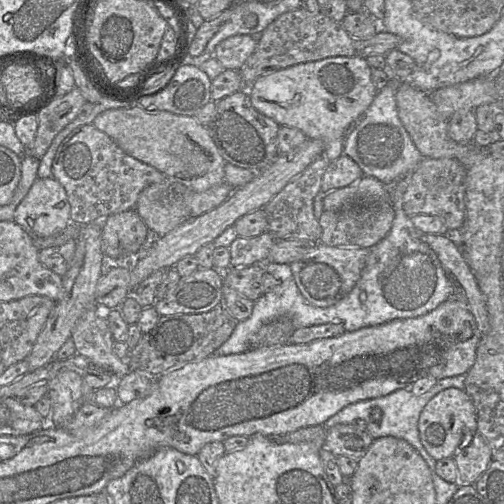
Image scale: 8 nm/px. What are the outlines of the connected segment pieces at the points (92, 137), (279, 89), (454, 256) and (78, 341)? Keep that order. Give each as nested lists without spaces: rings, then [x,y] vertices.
[[[92,124],[76,128],[61,142],[52,162],[52,175],[65,189],[71,224],[77,226],[100,223],[109,215],[133,209],[143,189],[169,179],[154,167],[124,153]]]
[[[330,57],[320,61],[306,62],[280,69],[258,77],[250,89],[253,107],[280,126],[297,128],[308,139],[324,143],[324,156],[328,162],[343,154],[344,141],[351,128],[360,120],[371,105],[377,90],[371,79],[371,67],[361,57]]]
[[[422,232],[421,240],[427,243],[436,253],[446,277],[453,286],[452,297],[461,301],[472,313],[481,339],[481,337],[486,335],[489,331],[489,315],[484,296],[480,291],[476,278],[466,261],[462,249],[442,234],[428,234]]]
[[[97,306],[86,311],[75,324],[71,338],[75,343],[76,352],[116,378],[122,378],[131,369],[114,353],[115,340],[108,321],[97,315],[96,311]]]

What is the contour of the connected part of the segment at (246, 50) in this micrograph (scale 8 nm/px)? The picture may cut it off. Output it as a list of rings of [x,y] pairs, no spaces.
[[[239,34],[221,41],[214,50],[214,57],[225,69],[239,70],[254,52],[257,42],[251,35]]]

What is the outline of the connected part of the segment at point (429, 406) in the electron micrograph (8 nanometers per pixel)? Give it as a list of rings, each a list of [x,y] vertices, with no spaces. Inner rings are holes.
[[[447,388],[435,395],[422,409],[418,419],[420,441],[436,461],[451,458],[464,448],[477,431],[476,409],[465,390]]]

